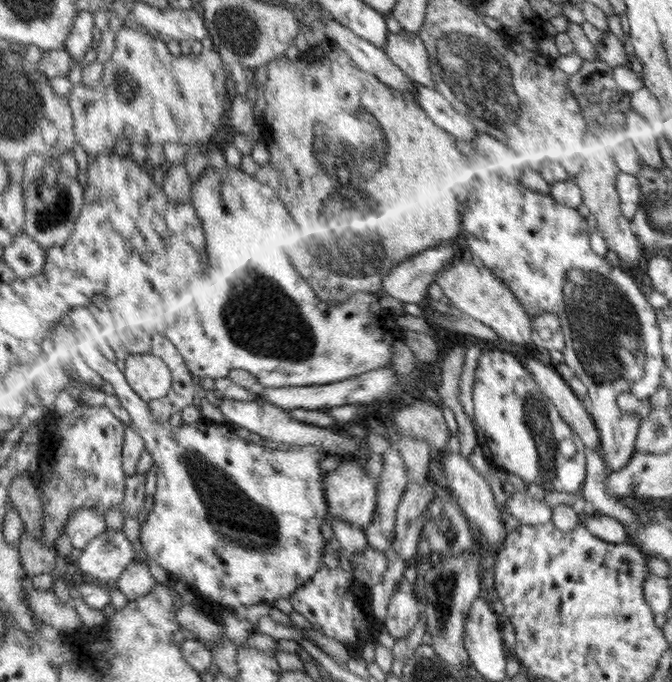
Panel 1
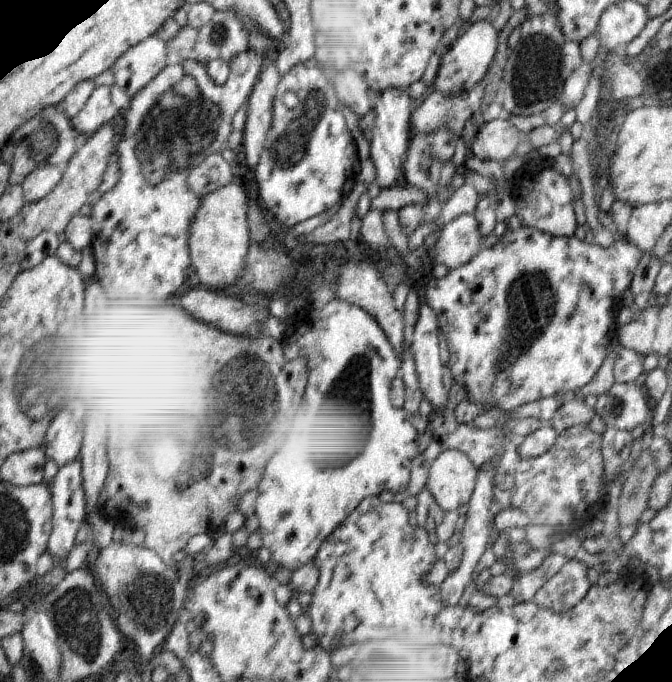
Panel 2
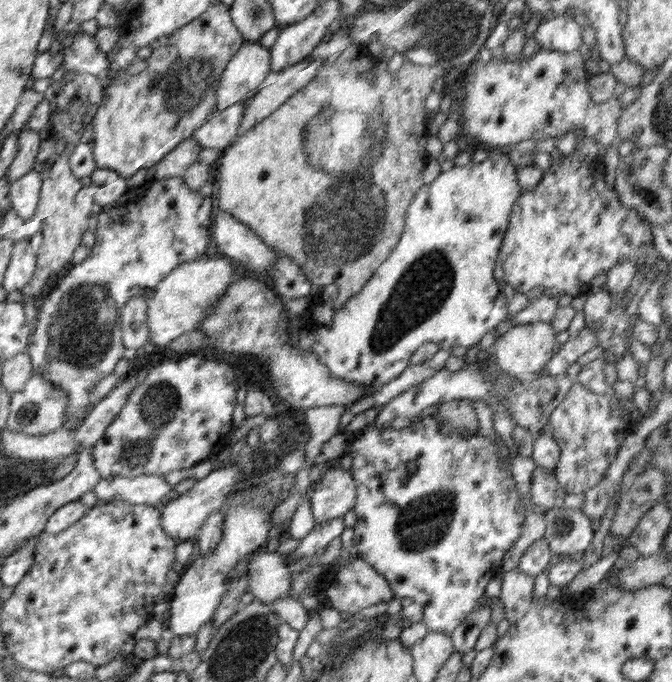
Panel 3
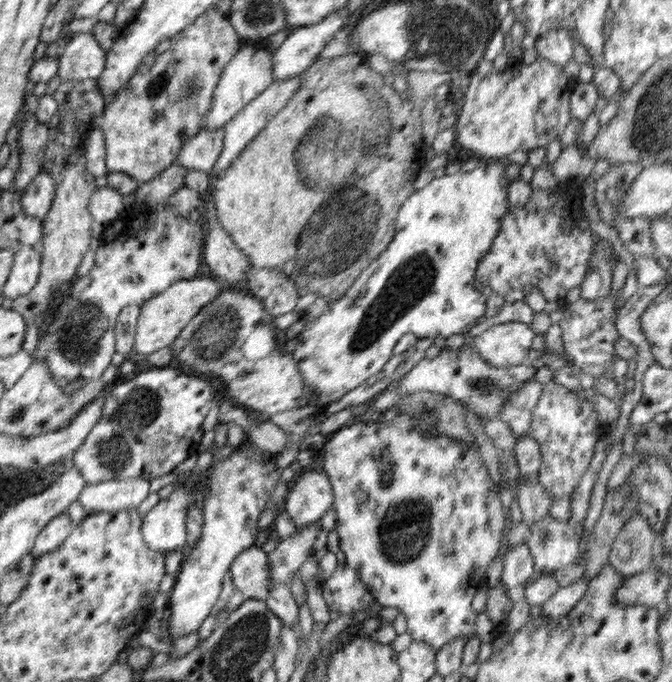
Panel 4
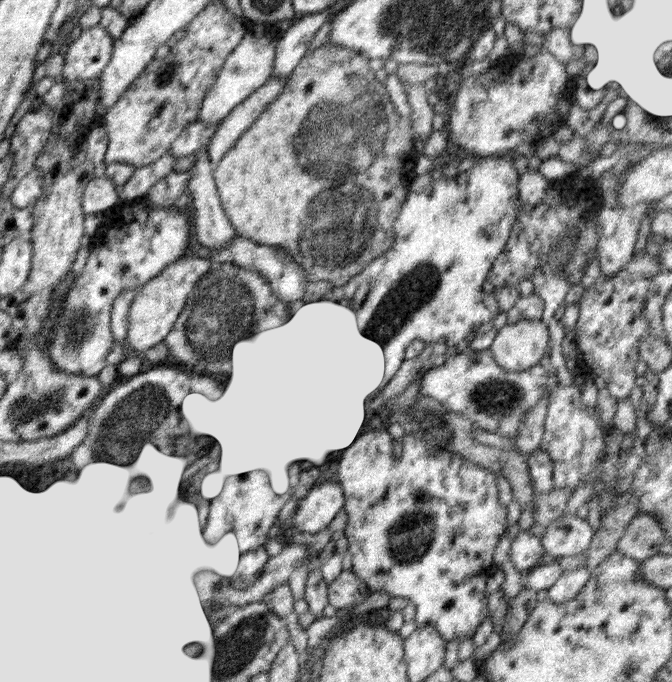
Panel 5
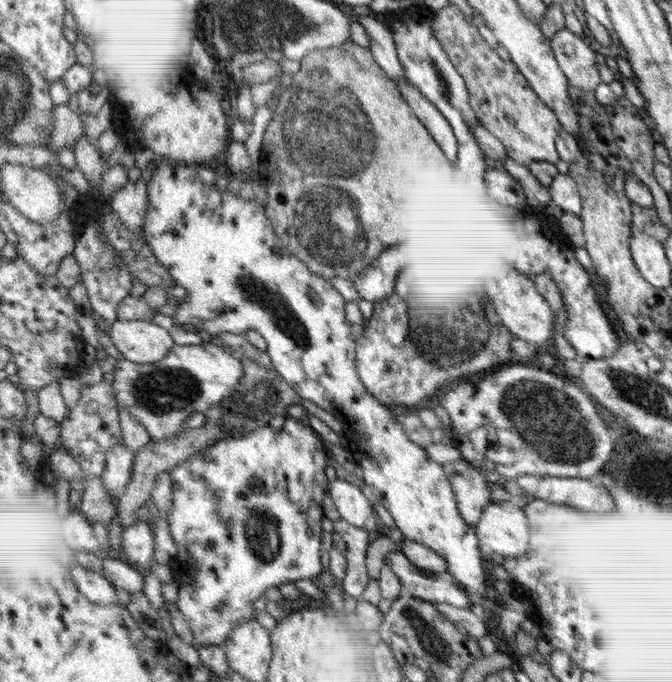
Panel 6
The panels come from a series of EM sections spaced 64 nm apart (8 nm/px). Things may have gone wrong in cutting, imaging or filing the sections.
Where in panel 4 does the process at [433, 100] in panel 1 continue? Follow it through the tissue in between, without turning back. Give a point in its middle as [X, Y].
[200, 153]

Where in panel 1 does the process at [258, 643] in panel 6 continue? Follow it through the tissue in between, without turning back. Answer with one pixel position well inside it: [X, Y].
[259, 671]

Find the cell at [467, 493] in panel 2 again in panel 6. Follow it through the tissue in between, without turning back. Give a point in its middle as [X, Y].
[143, 341]

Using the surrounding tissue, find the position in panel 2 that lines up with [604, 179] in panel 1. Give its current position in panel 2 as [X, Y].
[44, 210]

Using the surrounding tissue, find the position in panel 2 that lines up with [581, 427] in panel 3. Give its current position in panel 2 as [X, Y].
[545, 481]

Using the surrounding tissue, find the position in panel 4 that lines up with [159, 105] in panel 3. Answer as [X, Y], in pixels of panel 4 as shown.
[163, 110]

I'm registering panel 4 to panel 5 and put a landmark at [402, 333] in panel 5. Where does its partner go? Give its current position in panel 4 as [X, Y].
[394, 324]

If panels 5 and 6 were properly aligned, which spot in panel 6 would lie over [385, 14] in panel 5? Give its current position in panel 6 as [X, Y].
[289, 16]

